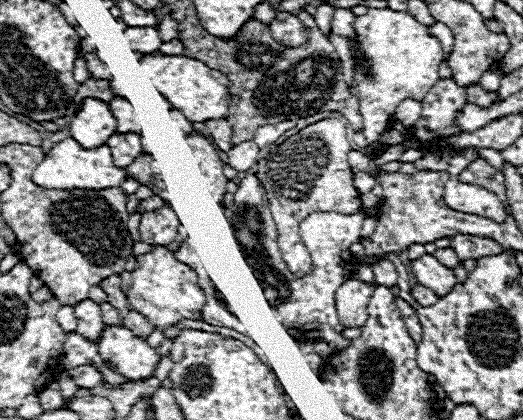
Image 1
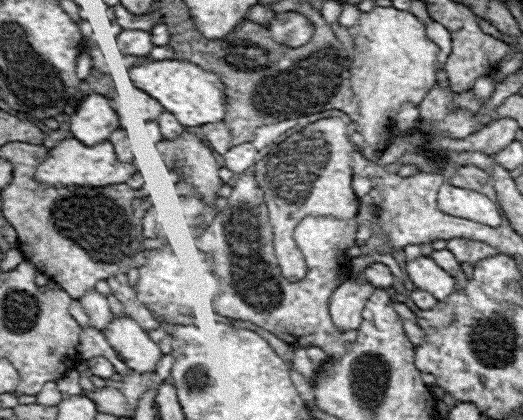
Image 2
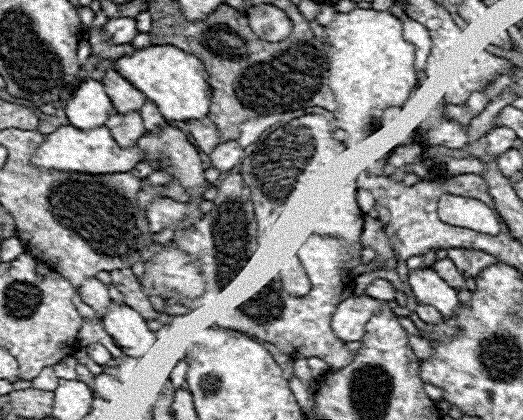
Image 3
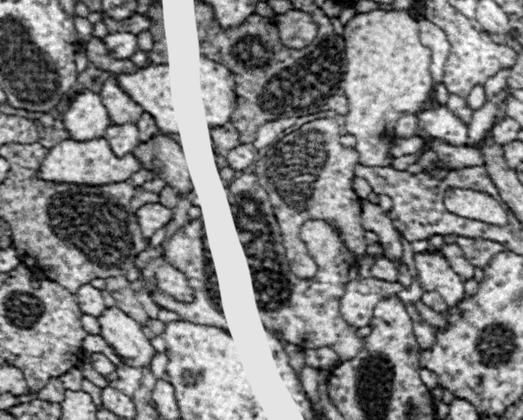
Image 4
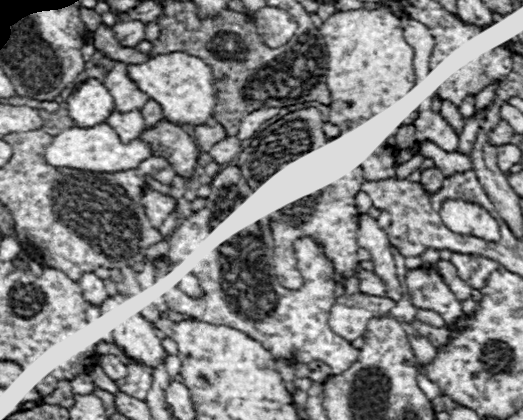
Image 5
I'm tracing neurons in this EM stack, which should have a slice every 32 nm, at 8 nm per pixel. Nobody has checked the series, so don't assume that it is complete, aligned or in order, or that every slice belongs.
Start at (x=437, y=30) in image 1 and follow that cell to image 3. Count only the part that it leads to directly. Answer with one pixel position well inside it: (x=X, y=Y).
(x=414, y=32)

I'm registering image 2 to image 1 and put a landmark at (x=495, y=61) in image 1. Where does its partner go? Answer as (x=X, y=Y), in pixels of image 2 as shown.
(x=491, y=65)

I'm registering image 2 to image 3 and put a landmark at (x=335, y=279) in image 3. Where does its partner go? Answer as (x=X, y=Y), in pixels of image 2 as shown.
(x=331, y=261)

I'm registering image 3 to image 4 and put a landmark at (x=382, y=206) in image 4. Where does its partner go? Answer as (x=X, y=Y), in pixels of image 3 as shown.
(x=382, y=220)

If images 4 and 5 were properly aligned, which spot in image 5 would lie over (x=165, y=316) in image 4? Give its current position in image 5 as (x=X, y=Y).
(x=179, y=318)

